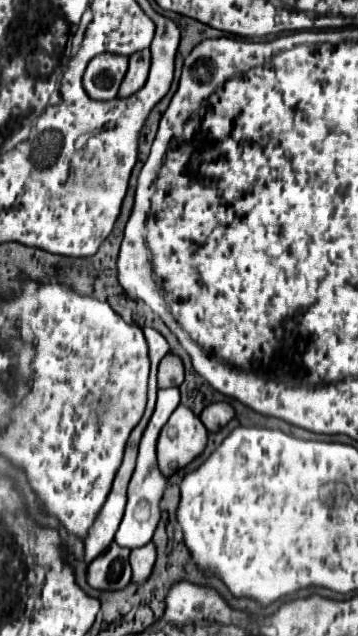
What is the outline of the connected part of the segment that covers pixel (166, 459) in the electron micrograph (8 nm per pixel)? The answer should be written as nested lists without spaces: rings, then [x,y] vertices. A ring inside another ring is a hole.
[[[179,405],[165,427],[161,429],[157,443],[159,469],[169,477],[175,471],[187,467],[207,447],[207,429],[191,409]]]

